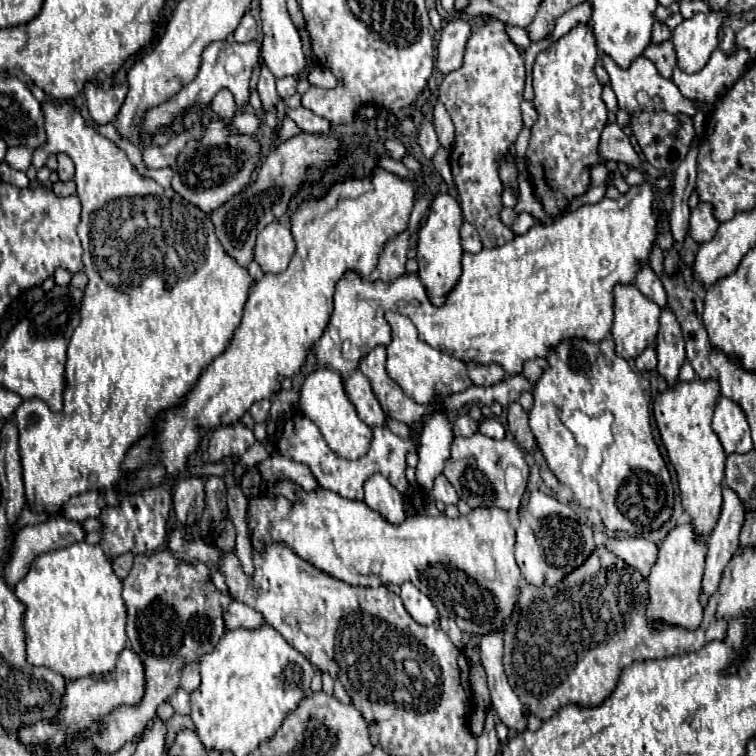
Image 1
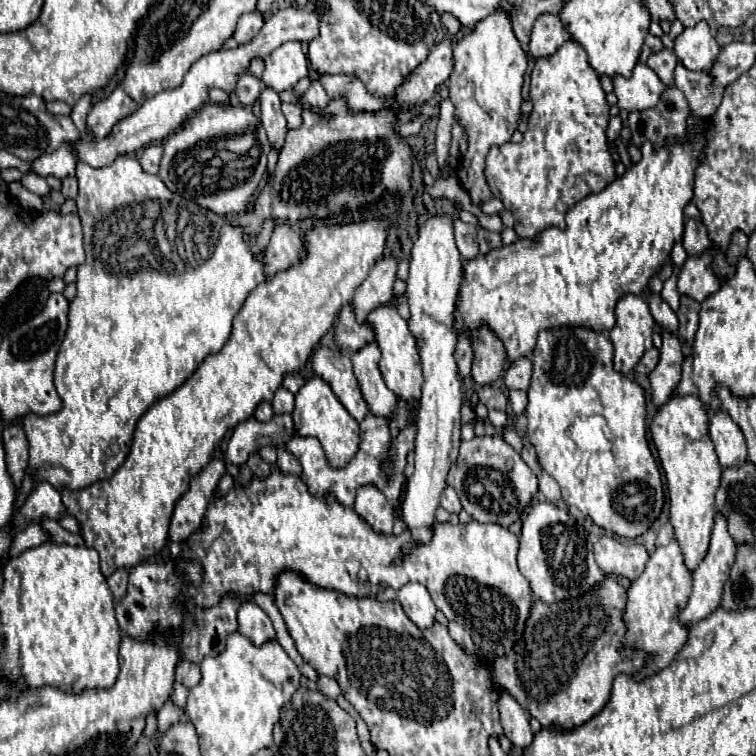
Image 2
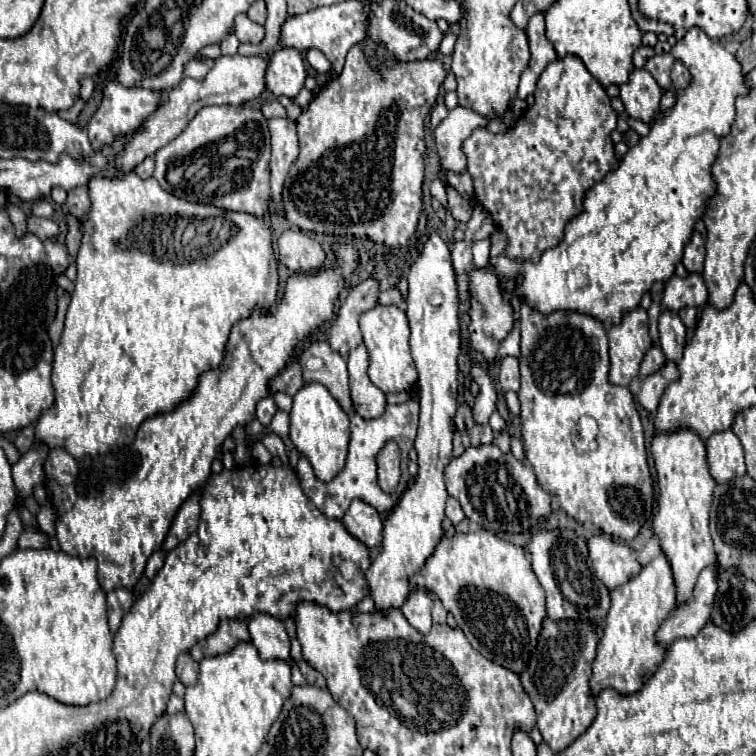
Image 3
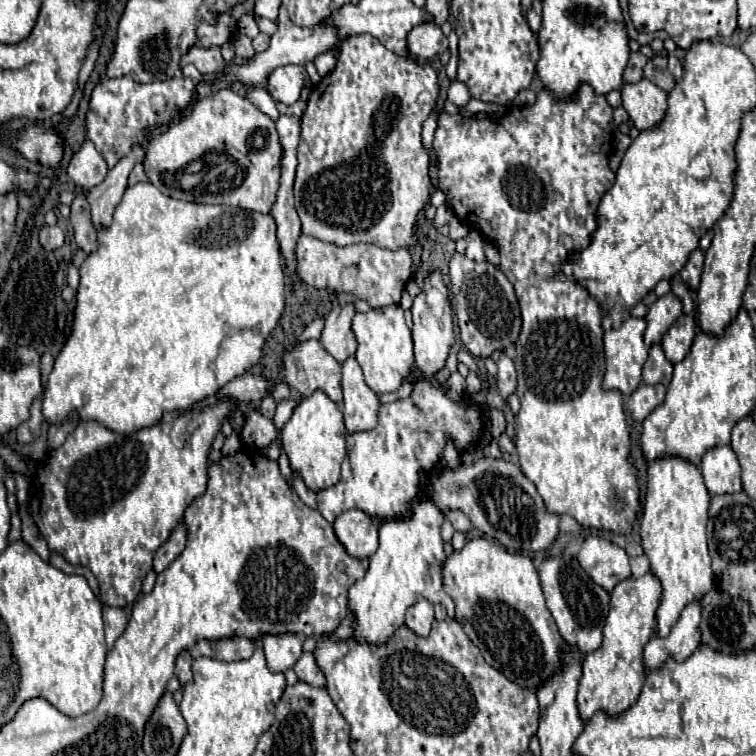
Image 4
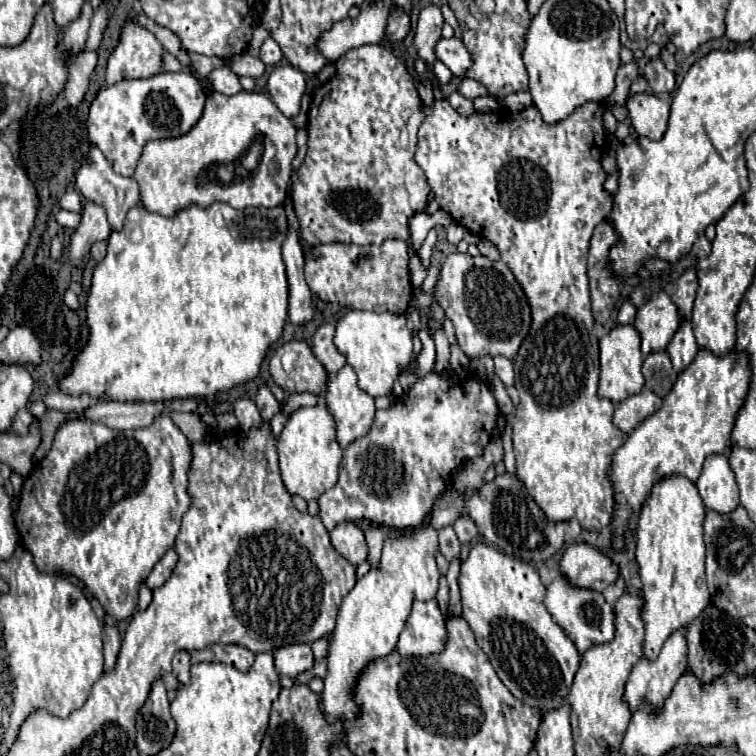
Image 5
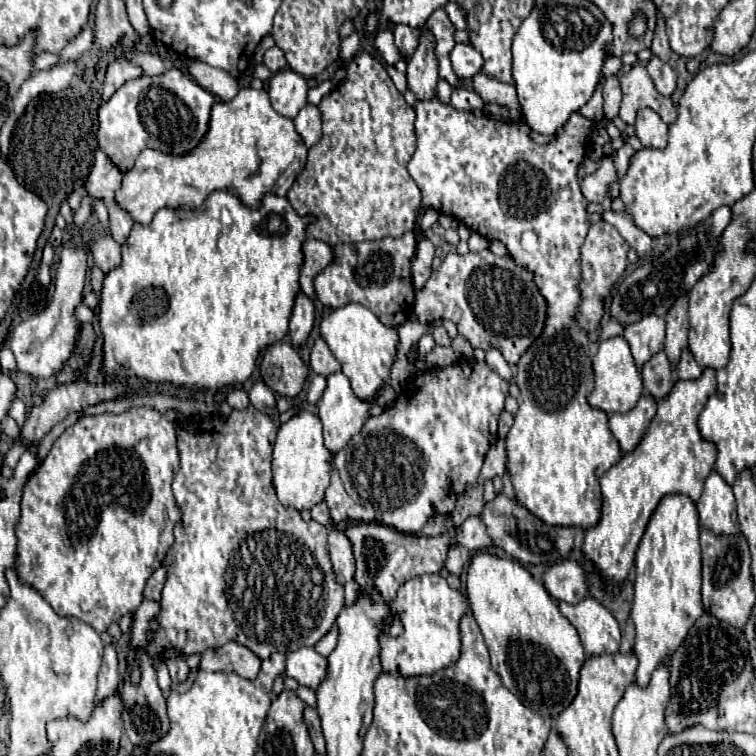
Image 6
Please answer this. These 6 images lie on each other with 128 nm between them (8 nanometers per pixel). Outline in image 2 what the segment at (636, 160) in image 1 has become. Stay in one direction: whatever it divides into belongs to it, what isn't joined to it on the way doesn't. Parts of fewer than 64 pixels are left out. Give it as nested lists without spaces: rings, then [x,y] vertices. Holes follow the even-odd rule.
[[[614,116],[614,118],[610,118],[610,122],[608,122],[608,128],[606,128],[606,136],[608,136],[608,142],[610,142],[610,144],[614,144],[614,142],[618,140],[618,136],[620,136],[622,129],[623,121],[620,120],[620,116]]]

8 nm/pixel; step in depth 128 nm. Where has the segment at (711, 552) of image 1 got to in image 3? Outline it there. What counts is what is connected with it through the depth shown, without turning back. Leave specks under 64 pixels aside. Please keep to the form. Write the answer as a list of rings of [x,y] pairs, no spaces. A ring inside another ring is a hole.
[[[716,562],[712,568],[704,568],[694,586],[694,594],[688,602],[678,606],[656,632],[656,640],[664,646],[670,646],[678,638],[692,638],[704,628],[708,616],[712,612],[712,600],[718,590],[718,574],[720,564]]]

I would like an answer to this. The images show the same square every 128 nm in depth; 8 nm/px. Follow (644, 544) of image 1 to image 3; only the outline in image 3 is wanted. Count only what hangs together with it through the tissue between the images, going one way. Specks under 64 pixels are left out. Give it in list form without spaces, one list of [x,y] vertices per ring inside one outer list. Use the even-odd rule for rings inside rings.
[[[592,536],[588,550],[596,576],[612,590],[636,576],[642,566],[636,558],[634,548],[622,542],[614,542],[606,536]]]

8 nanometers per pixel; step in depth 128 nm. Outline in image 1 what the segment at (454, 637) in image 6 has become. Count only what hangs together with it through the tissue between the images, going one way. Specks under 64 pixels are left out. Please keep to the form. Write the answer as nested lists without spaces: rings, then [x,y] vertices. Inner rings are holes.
[[[404,582],[402,584],[402,592],[400,592],[400,598],[408,610],[408,614],[418,622],[418,624],[432,624],[438,620],[438,612],[432,604],[432,600],[422,594],[412,582]]]

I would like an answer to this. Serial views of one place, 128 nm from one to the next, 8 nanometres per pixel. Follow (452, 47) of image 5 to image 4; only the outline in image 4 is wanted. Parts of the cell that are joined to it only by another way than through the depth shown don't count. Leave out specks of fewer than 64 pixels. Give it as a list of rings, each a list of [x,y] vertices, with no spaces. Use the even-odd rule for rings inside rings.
[[[424,22],[412,28],[406,36],[408,54],[416,58],[434,58],[448,48],[448,38],[442,34],[440,26],[434,22]]]

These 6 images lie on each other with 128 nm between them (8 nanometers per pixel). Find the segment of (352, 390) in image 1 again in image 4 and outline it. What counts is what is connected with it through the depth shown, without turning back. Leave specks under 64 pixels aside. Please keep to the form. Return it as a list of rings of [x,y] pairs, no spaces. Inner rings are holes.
[[[308,340],[284,354],[284,368],[284,380],[302,396],[310,396],[320,388],[338,406],[342,404],[342,364],[318,340]]]

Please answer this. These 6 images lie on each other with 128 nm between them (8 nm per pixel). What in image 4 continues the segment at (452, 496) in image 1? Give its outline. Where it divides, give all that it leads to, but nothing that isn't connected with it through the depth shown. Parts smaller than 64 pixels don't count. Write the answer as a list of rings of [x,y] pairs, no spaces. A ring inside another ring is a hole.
[[[448,510],[446,518],[452,522],[454,530],[458,530],[458,532],[468,532],[468,530],[472,528],[472,524],[470,524],[468,516],[464,516],[460,510]]]

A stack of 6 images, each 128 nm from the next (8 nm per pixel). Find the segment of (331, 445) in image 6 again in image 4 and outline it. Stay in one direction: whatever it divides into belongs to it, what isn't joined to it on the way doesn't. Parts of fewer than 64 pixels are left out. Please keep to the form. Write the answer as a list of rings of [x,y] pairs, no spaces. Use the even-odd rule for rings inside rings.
[[[354,356],[342,364],[342,390],[344,390],[344,422],[348,432],[372,430],[378,422],[380,400],[378,394],[368,388],[362,376],[362,368]]]

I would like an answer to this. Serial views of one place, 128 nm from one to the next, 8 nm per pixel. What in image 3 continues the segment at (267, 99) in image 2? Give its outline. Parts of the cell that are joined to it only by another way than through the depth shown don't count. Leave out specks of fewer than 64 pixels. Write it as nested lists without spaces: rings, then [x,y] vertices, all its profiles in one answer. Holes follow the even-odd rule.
[[[268,118],[270,142],[272,142],[272,158],[270,158],[270,172],[272,172],[272,198],[276,202],[278,214],[282,216],[282,186],[284,178],[298,156],[298,136],[296,136],[296,122],[288,118]]]

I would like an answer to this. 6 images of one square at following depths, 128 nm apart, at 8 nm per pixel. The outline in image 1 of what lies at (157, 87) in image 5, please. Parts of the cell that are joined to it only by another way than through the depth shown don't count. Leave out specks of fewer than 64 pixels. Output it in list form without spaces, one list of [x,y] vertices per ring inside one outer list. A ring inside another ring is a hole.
[[[86,82],[84,94],[86,94],[88,112],[94,122],[98,122],[98,124],[114,122],[120,106],[124,102],[124,86],[102,88],[102,84]]]

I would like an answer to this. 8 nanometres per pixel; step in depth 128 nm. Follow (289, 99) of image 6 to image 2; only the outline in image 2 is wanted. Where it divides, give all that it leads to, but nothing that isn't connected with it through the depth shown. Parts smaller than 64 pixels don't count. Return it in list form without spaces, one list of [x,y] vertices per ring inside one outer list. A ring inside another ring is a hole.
[[[284,42],[280,48],[276,48],[274,52],[270,52],[266,58],[264,58],[264,74],[262,74],[262,82],[270,88],[274,88],[276,92],[282,92],[282,90],[290,90],[300,78],[308,76],[308,60],[306,60],[306,54],[300,46],[300,42]]]

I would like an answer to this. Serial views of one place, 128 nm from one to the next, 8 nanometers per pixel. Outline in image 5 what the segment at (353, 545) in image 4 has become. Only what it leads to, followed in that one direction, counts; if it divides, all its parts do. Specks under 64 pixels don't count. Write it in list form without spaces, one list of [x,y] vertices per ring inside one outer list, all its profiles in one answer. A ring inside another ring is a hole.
[[[340,522],[330,532],[332,546],[338,554],[342,554],[346,560],[350,560],[354,566],[364,562],[368,556],[368,544],[364,540],[364,530],[356,526],[354,522]]]

